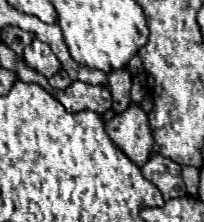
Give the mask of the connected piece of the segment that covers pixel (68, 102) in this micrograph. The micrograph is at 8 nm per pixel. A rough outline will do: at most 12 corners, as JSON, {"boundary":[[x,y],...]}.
{"boundary":[[74,81],[52,93],[68,113],[112,107],[112,95],[102,85]]}

